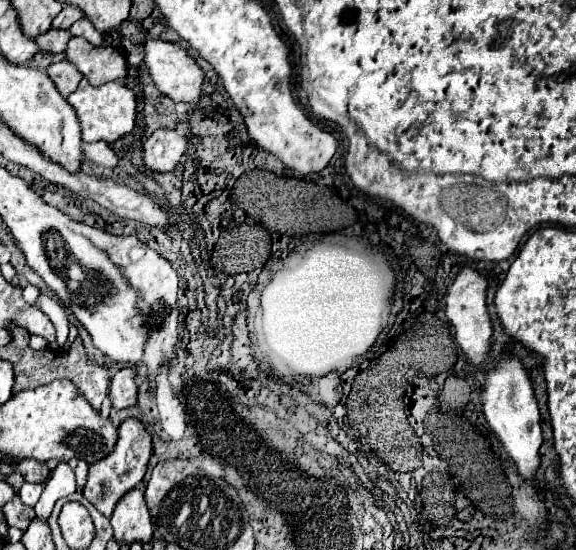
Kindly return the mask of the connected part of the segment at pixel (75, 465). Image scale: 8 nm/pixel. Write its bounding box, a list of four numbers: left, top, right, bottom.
[67,458,89,488]

